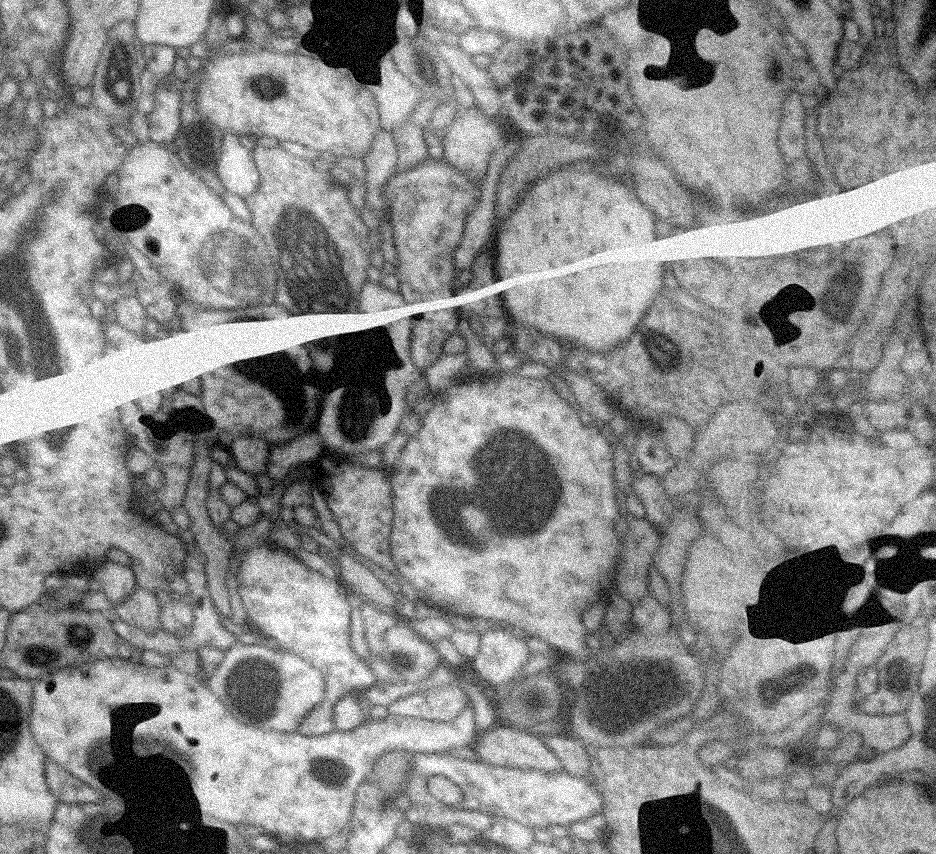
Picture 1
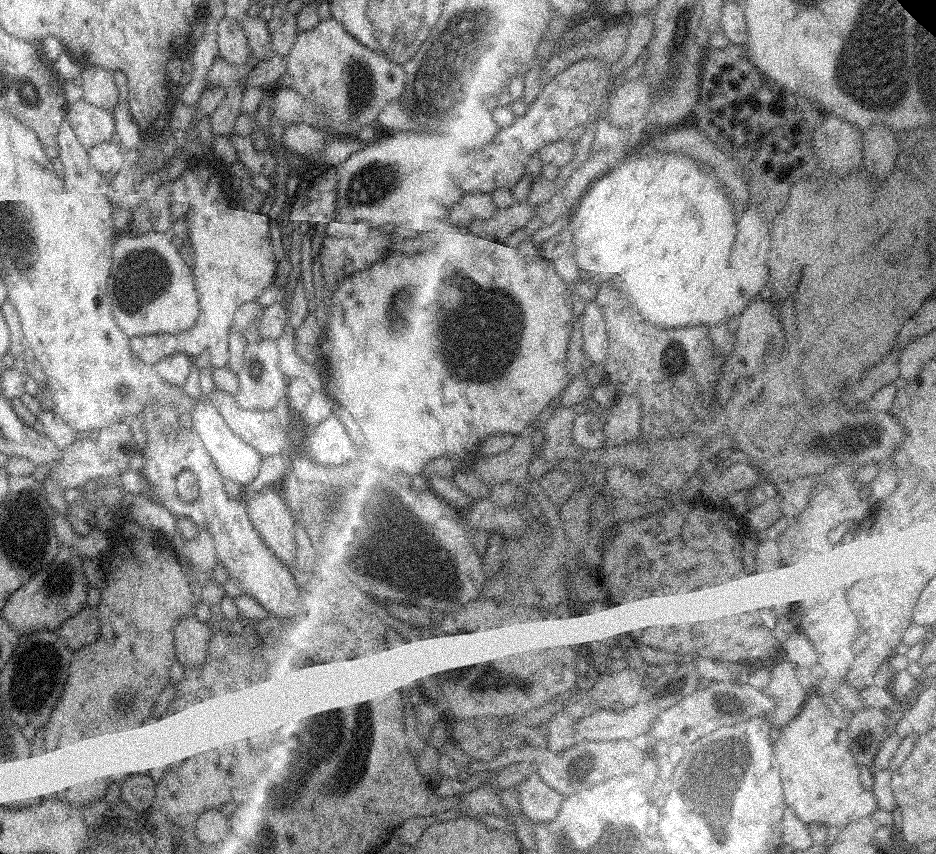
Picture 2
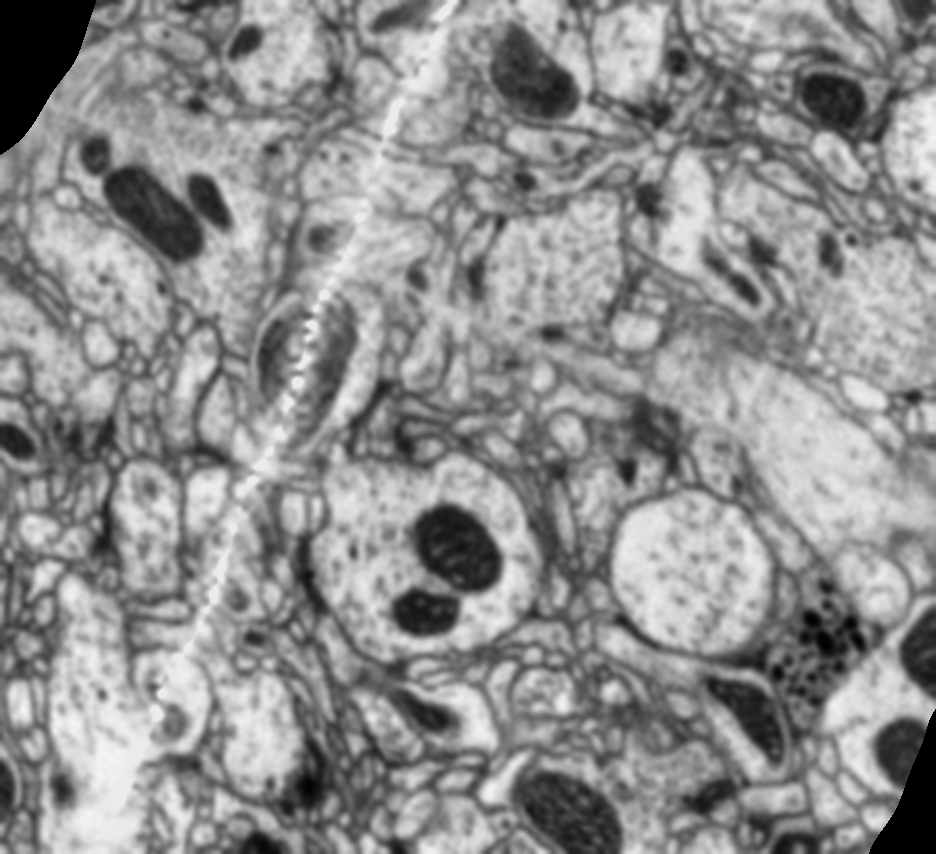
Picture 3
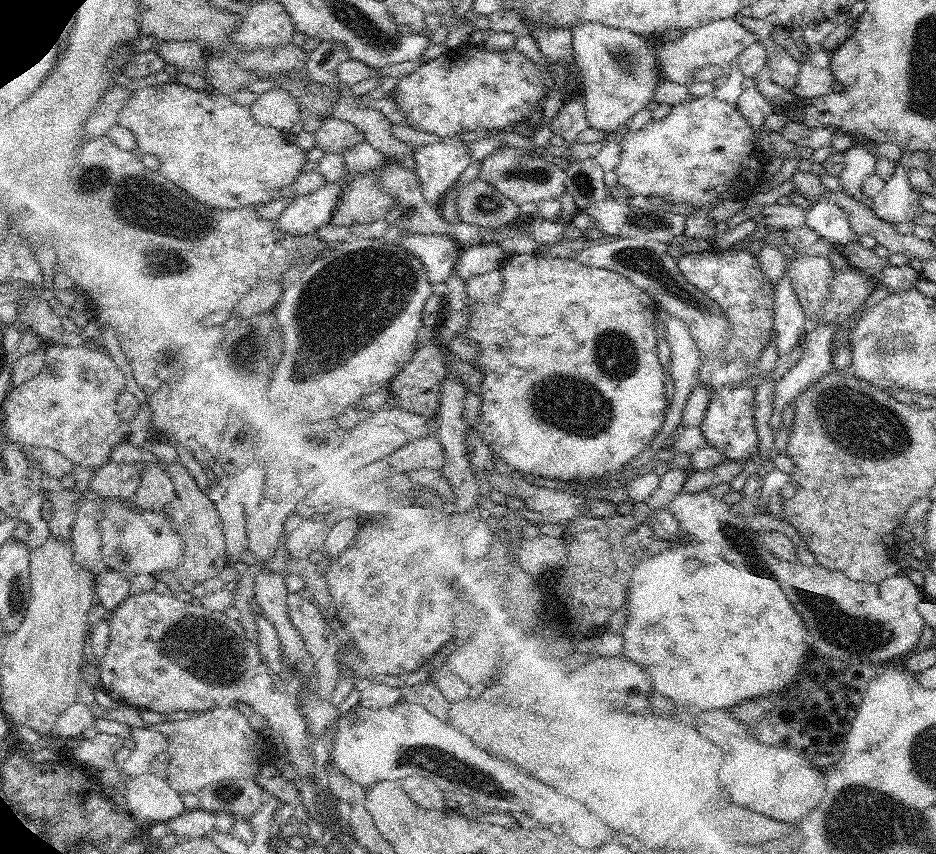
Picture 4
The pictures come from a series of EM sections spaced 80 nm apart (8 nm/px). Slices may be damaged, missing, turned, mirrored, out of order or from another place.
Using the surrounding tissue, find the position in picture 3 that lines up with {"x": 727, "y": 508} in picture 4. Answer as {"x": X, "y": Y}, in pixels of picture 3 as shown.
{"x": 614, "y": 664}

